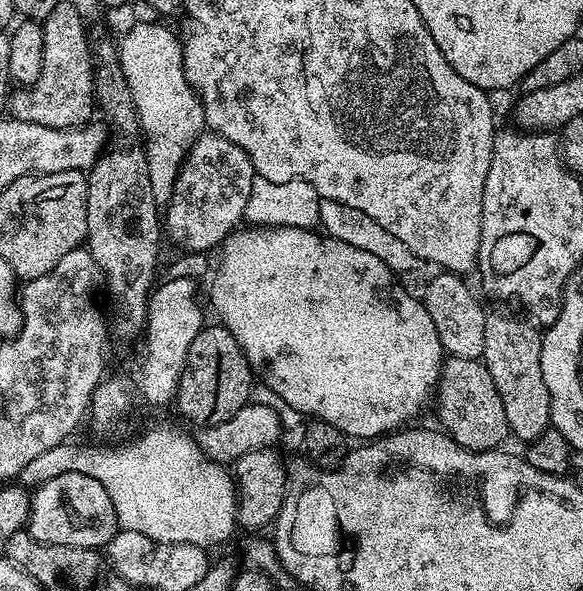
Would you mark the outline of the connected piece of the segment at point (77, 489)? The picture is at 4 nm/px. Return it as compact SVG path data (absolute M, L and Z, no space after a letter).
M68 471L53 474L49 480L37 486L30 496L26 530L34 541L46 545L104 549L117 533L114 504L110 495L92 476Z

